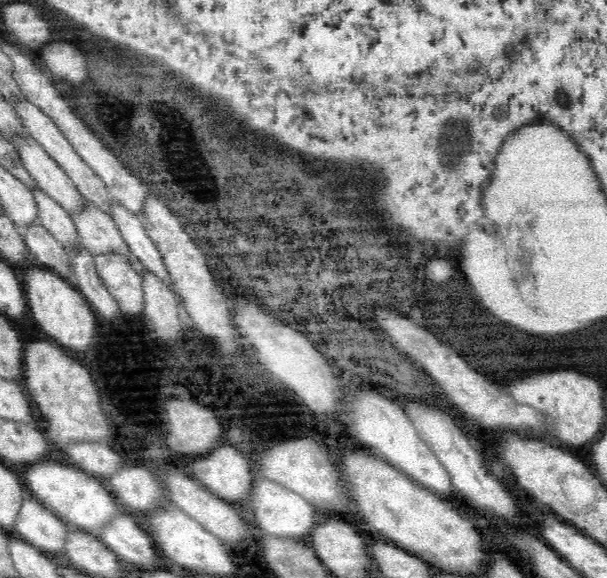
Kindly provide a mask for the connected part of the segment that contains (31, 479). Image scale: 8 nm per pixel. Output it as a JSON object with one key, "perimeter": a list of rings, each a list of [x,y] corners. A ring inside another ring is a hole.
{"perimeter":[[[48,458],[20,466],[24,474],[22,482],[27,495],[36,499],[67,526],[75,526],[96,535],[100,526],[104,526],[108,520],[112,520],[118,512],[121,512],[116,507],[116,498],[100,484],[100,480],[78,468],[70,468]]]}

